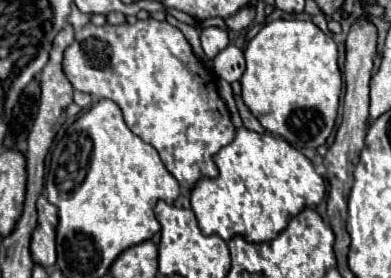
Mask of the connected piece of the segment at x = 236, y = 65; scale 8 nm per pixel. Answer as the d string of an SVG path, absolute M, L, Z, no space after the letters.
M228 45L224 51L220 51L214 57L214 71L216 71L216 75L220 79L228 81L228 83L238 81L242 77L242 73L244 73L244 67L246 67L244 53L236 45Z

